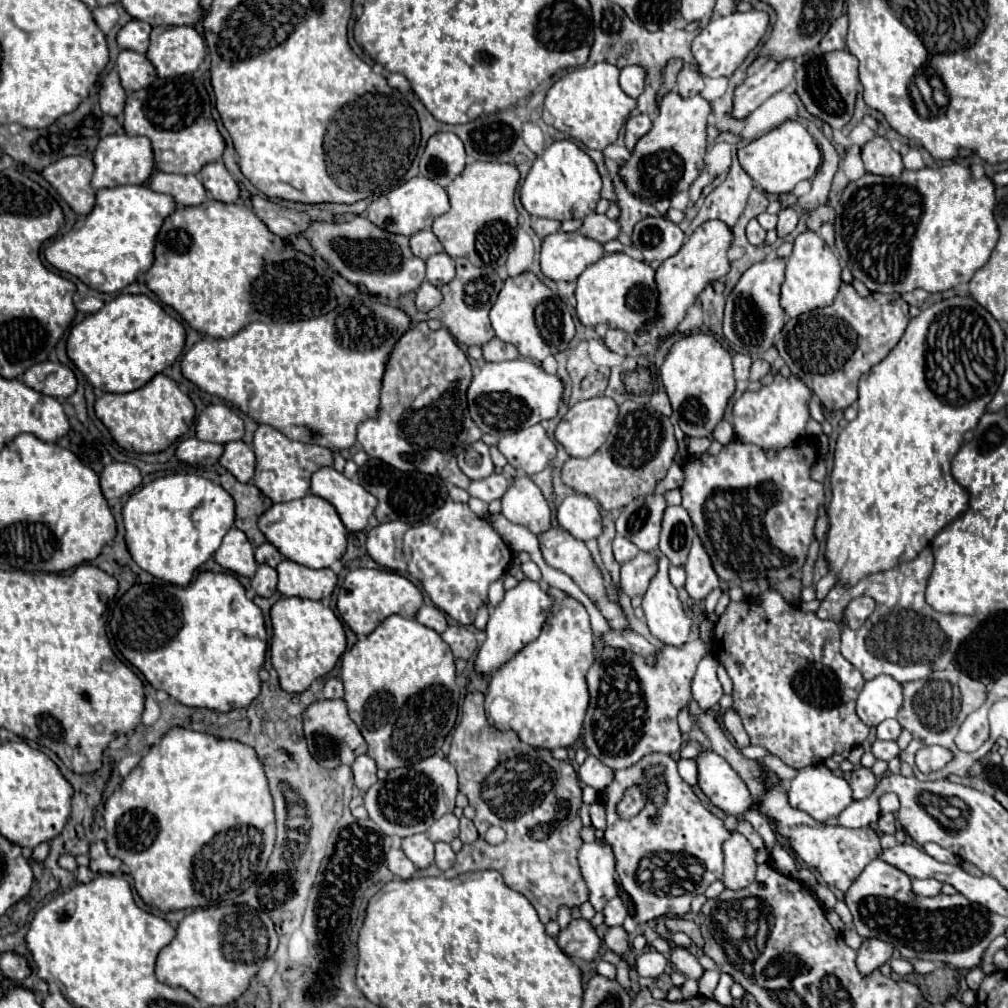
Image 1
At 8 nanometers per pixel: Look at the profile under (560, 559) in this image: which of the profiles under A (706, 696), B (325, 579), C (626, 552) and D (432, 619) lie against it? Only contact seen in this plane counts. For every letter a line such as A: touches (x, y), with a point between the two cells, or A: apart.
A: apart
B: apart
C: apart
D: apart

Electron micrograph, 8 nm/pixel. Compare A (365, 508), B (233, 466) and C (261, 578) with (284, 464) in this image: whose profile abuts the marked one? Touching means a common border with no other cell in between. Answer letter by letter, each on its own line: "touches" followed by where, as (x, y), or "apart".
A: touches (314, 472)
B: touches (254, 462)
C: apart

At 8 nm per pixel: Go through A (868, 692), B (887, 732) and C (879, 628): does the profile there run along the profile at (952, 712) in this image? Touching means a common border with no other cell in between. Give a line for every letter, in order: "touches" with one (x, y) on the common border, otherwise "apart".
A: touches (902, 702)
B: touches (899, 723)
C: touches (947, 663)

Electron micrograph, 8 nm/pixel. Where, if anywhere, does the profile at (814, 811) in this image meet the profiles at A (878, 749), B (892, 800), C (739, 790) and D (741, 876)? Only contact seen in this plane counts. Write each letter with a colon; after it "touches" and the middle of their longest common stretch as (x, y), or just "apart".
A: apart
B: apart
C: apart
D: apart

